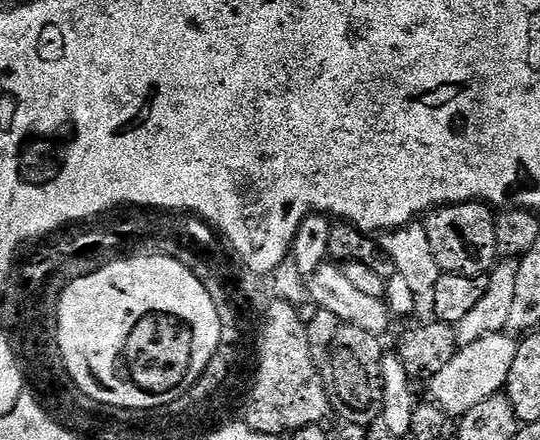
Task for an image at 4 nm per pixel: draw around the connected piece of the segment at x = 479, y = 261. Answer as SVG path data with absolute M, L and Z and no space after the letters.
M456 202L450 206L434 206L424 215L423 225L427 241L431 244L431 256L439 264L442 274L458 274L479 278L488 275L497 265L497 241L495 240L494 207L483 202Z

